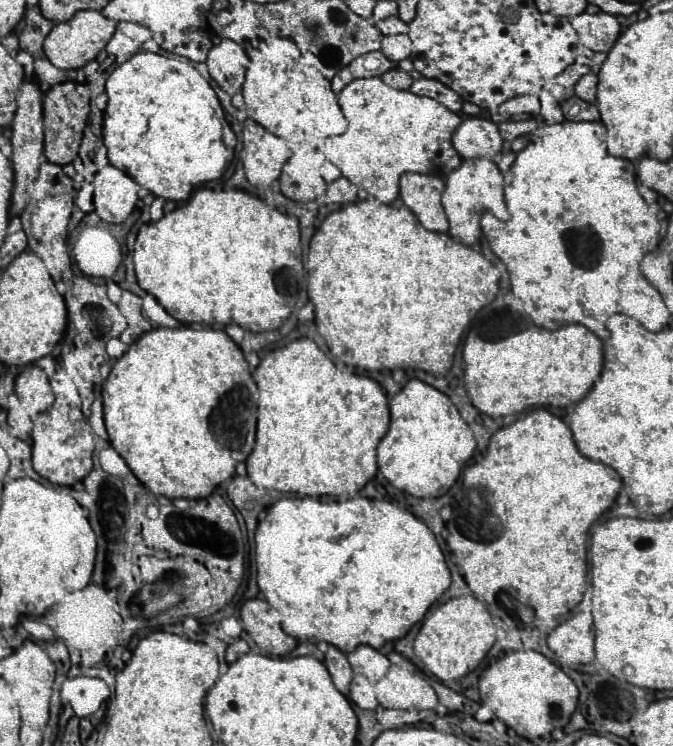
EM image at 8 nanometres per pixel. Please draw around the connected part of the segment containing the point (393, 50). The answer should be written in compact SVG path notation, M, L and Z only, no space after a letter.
M389 35L381 39L383 45L383 53L385 57L389 57L393 63L399 63L401 59L411 55L411 41L407 35Z

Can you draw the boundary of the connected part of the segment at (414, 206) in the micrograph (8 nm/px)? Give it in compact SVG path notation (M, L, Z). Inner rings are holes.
M405 173L401 177L401 199L429 231L445 233L449 229L447 215L441 205L445 183L437 175Z

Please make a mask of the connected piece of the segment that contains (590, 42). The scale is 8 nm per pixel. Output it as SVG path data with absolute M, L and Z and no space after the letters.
M579 13L571 17L571 25L577 31L581 43L591 51L609 51L621 33L621 23L609 13Z

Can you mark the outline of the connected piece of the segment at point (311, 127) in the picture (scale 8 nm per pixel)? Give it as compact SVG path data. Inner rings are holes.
M260 59L251 61L241 95L245 99L245 111L251 119L291 143L325 139L331 135L341 135L347 129L347 121L339 109L337 93L331 89L331 81L325 79L315 67L301 65L299 61L289 61L283 65L273 65Z

